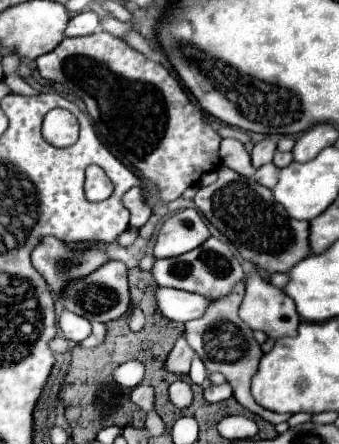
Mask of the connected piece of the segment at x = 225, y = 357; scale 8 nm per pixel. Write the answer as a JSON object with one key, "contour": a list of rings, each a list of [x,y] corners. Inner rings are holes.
{"contour":[[[244,281],[236,283],[234,289],[232,289],[232,293],[228,293],[228,295],[216,299],[214,303],[210,303],[208,309],[206,309],[206,313],[200,319],[188,321],[184,325],[184,335],[186,335],[188,345],[204,361],[206,369],[208,371],[218,371],[218,373],[222,373],[226,377],[226,381],[230,383],[230,387],[234,391],[234,399],[244,409],[260,415],[264,421],[268,421],[272,425],[278,425],[282,421],[288,421],[290,415],[280,415],[280,413],[266,411],[250,395],[250,379],[252,379],[254,371],[258,369],[262,351],[260,351],[260,345],[256,343],[250,327],[238,317],[238,307],[240,307],[242,299],[244,299]]]}

